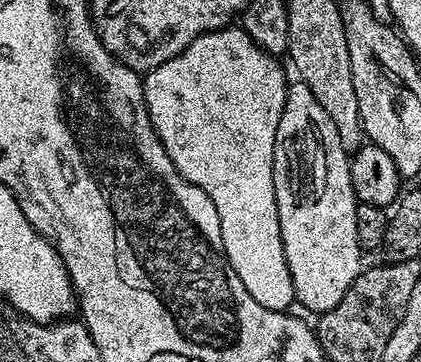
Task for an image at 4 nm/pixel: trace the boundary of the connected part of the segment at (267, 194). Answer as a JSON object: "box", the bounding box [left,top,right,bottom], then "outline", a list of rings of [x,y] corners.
{"box":[143,25,295,312],"outline":[[[240,25],[221,27],[218,31],[208,31],[195,37],[195,41],[191,41],[191,45],[187,45],[187,49],[183,49],[183,53],[171,57],[171,61],[163,61],[163,65],[159,65],[155,69],[144,72],[143,93],[145,94],[147,113],[151,117],[151,125],[159,137],[159,141],[163,141],[163,149],[167,149],[167,157],[171,157],[175,169],[179,169],[179,173],[186,181],[203,189],[203,193],[207,193],[207,197],[211,197],[211,201],[219,213],[219,225],[223,237],[221,250],[225,252],[231,269],[235,269],[239,281],[243,281],[243,289],[247,289],[247,293],[251,293],[251,297],[255,297],[255,301],[259,301],[259,305],[263,305],[263,309],[288,312],[292,308],[289,306],[294,306],[295,303],[293,282],[291,281],[291,269],[287,269],[287,257],[283,253],[283,241],[279,233],[279,209],[275,205],[275,181],[273,180],[275,137],[279,129],[279,117],[283,117],[287,90],[285,71],[281,68],[281,62],[280,58],[267,54],[263,48],[255,45],[255,41],[251,41],[251,37],[246,33],[244,27]]]}

